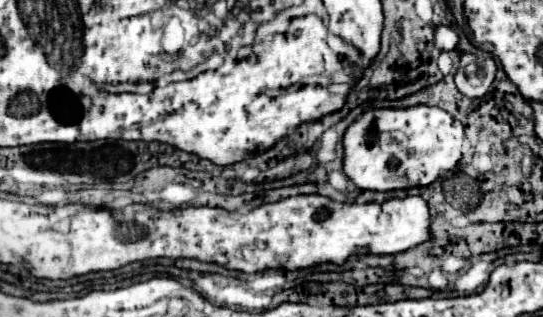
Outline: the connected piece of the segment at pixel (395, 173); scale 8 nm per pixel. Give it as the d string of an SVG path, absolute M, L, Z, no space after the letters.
M439 107L371 109L345 131L343 171L359 189L395 191L425 187L458 165L463 139L463 125Z

